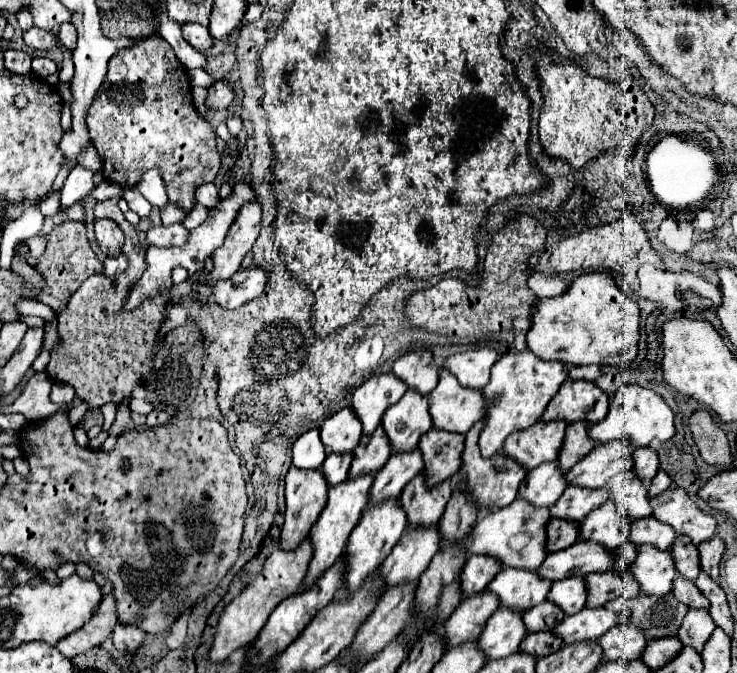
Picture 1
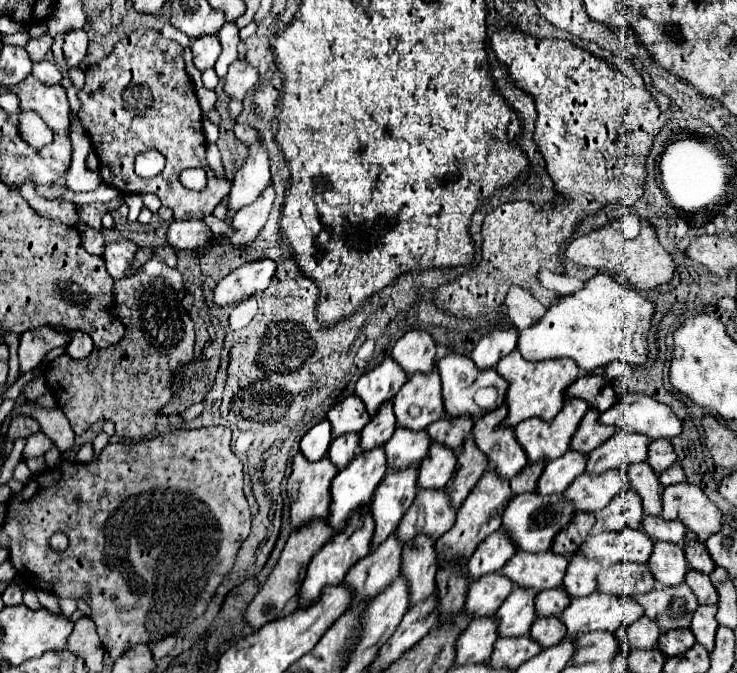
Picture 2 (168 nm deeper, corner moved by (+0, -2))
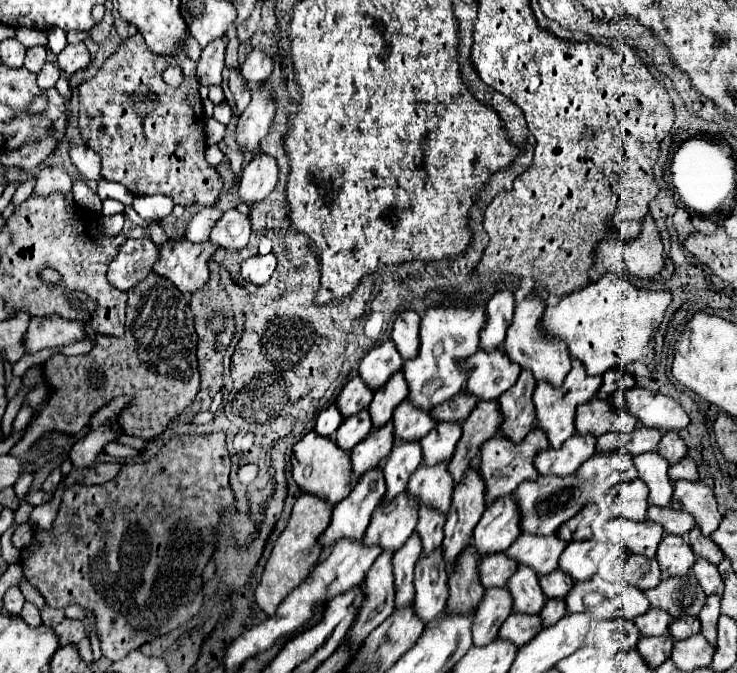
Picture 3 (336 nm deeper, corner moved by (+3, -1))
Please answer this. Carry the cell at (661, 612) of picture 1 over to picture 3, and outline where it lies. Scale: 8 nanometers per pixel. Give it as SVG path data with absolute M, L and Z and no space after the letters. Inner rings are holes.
M691 573L687 577L665 577L655 589L645 591L645 595L651 601L651 607L669 611L673 619L681 615L699 615L707 599Z

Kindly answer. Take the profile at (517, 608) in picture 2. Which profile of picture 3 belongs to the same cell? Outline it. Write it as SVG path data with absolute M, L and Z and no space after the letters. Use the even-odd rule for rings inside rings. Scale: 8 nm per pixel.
M527 565L517 567L513 577L509 579L507 589L513 595L513 611L535 615L541 611L541 607L547 601L543 589L539 585L539 575Z

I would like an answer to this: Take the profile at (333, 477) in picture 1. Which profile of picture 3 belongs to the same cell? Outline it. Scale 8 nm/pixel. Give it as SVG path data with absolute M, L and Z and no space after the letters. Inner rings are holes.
M361 409L357 415L347 417L341 427L335 431L335 441L345 451L351 451L357 443L361 443L373 429L371 415L367 409Z

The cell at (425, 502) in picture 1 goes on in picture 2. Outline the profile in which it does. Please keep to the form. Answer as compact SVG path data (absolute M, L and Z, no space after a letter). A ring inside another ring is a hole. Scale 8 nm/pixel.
M432 448L422 460L418 470L418 488L424 490L444 490L456 468L456 456L444 452L444 448Z

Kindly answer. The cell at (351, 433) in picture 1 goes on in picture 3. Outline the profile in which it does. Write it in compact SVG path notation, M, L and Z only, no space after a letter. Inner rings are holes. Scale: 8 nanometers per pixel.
M357 375L343 387L343 391L337 397L337 405L343 417L349 417L349 415L355 415L355 411L369 407L371 399L373 399L373 389L365 387L363 379Z

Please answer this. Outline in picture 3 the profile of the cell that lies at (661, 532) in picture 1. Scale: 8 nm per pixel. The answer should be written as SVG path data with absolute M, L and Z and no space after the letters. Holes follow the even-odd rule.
M651 505L647 511L647 519L661 523L665 527L665 531L673 533L673 535L683 535L683 533L691 531L695 525L693 515L689 515L687 511L677 511L673 507L653 507Z

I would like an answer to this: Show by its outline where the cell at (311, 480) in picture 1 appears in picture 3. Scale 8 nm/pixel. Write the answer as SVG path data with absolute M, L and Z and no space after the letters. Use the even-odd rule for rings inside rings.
M309 431L299 443L295 443L291 453L291 465L293 479L297 481L301 491L321 495L333 505L351 491L351 451L337 447L337 443L331 441L329 437L321 437L315 431Z

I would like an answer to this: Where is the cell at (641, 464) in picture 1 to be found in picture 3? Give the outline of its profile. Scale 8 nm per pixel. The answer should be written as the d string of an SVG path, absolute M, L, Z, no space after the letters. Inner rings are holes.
M667 431L667 433L663 435L657 451L659 451L671 465L675 465L677 461L681 461L681 459L687 455L689 447L685 445L685 441L683 441L675 431Z

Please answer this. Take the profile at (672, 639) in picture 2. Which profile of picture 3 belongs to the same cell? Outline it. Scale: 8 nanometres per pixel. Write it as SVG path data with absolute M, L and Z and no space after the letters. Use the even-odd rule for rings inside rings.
M683 615L683 617L677 617L675 621L671 621L669 635L677 641L677 639L687 639L687 637L699 633L699 629L701 629L701 623L697 617Z

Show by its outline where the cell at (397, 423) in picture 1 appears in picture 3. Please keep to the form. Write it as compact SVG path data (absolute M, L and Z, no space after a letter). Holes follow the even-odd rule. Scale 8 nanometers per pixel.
M485 303L467 305L467 307L437 305L425 309L425 315L421 317L421 329L419 329L421 335L419 353L415 359L403 363L405 381L409 385L409 401L413 405L417 405L423 411L429 411L463 389L467 371L463 371L461 363L469 359L473 353L477 353L479 349L479 333L487 323L485 315L487 315Z

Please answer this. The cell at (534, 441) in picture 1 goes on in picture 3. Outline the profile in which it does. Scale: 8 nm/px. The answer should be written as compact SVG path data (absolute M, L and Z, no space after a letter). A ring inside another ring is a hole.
M571 359L571 371L567 373L561 387L551 387L547 381L537 383L535 393L533 393L533 401L537 407L537 427L541 427L547 433L551 447L559 449L571 435L575 435L575 409L577 409L577 405L593 399L597 395L599 387L601 387L601 375L589 377L585 373L585 367L577 359Z

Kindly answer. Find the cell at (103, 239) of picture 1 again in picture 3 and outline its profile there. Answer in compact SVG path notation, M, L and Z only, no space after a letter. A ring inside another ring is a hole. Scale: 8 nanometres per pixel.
M129 239L125 247L121 247L121 255L117 261L109 265L107 279L119 291L129 291L151 273L153 265L159 259L159 249L149 239Z

